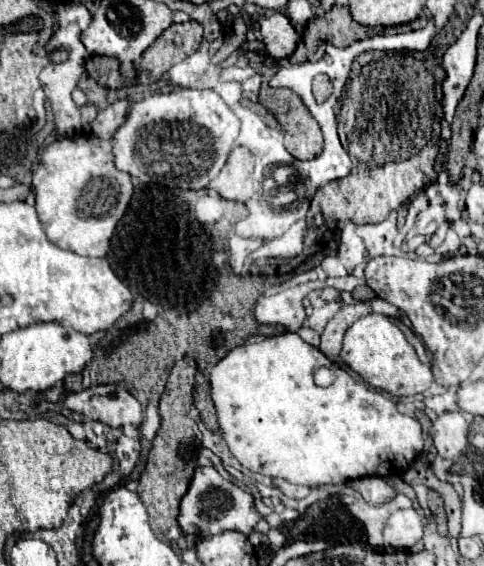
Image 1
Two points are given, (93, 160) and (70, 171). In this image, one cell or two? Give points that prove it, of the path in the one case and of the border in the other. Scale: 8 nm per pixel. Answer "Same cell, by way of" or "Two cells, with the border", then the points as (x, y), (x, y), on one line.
Same cell, by way of (82, 163)

